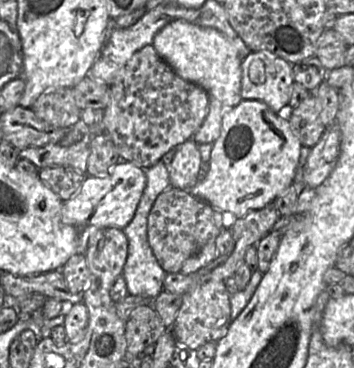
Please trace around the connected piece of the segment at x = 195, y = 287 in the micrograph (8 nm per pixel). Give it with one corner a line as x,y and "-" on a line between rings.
167,273
163,281
164,291
182,297
182,304
172,325
177,344
196,351
208,342
218,342
223,338
231,324
230,294
224,281
207,281
195,279
194,273

